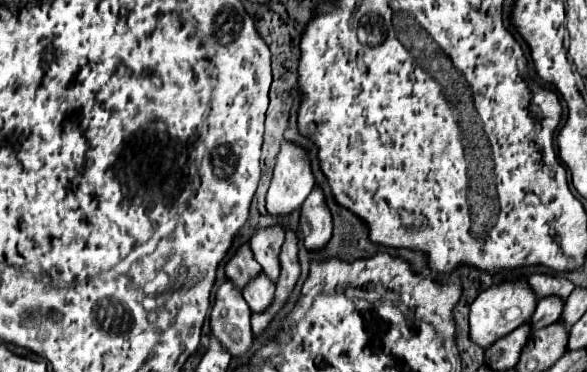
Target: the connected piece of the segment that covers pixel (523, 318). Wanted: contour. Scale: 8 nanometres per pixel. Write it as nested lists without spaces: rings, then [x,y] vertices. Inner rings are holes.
[[[513,279],[509,283],[501,283],[497,285],[495,289],[487,289],[483,293],[479,293],[479,297],[473,301],[471,305],[471,315],[469,315],[469,323],[471,323],[471,341],[483,349],[491,347],[497,339],[509,335],[513,329],[521,327],[523,323],[529,321],[529,317],[533,315],[533,309],[537,305],[537,297],[535,293],[529,289],[527,281],[523,279]],[[509,307],[519,307],[521,309],[521,315],[515,319],[515,321],[505,321],[503,319],[503,311],[507,311]]]

